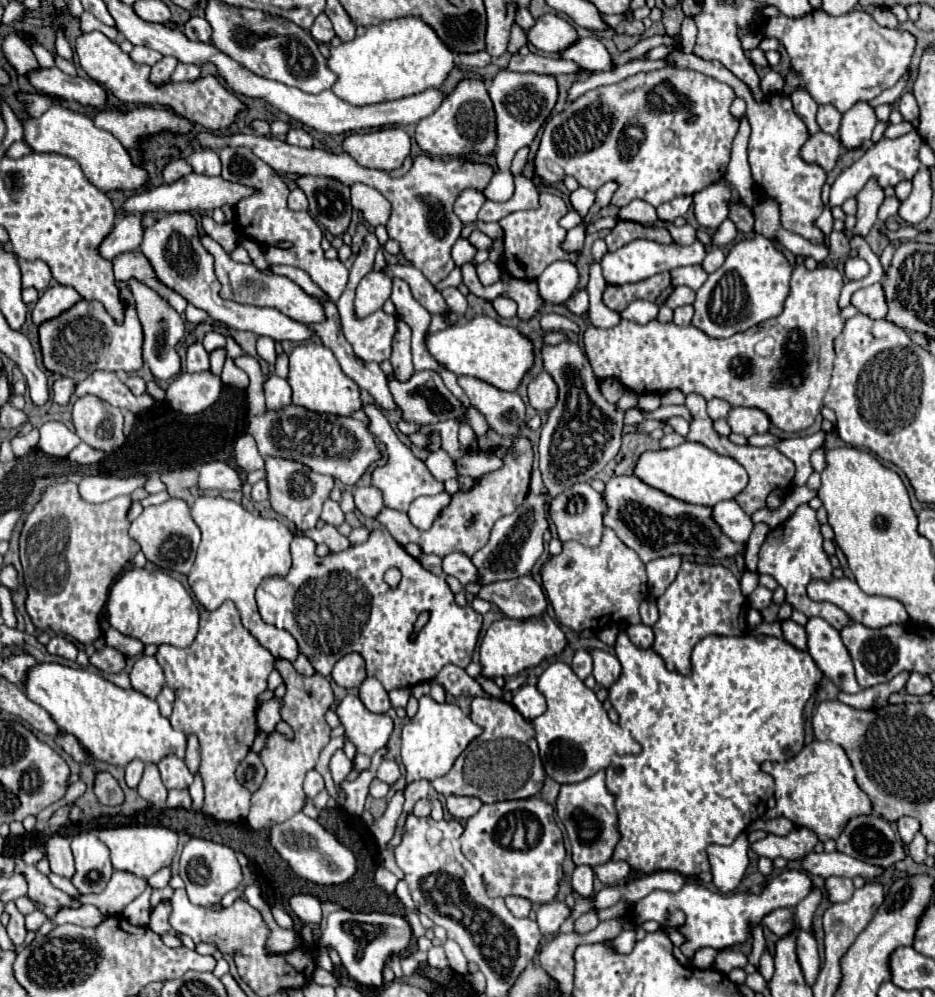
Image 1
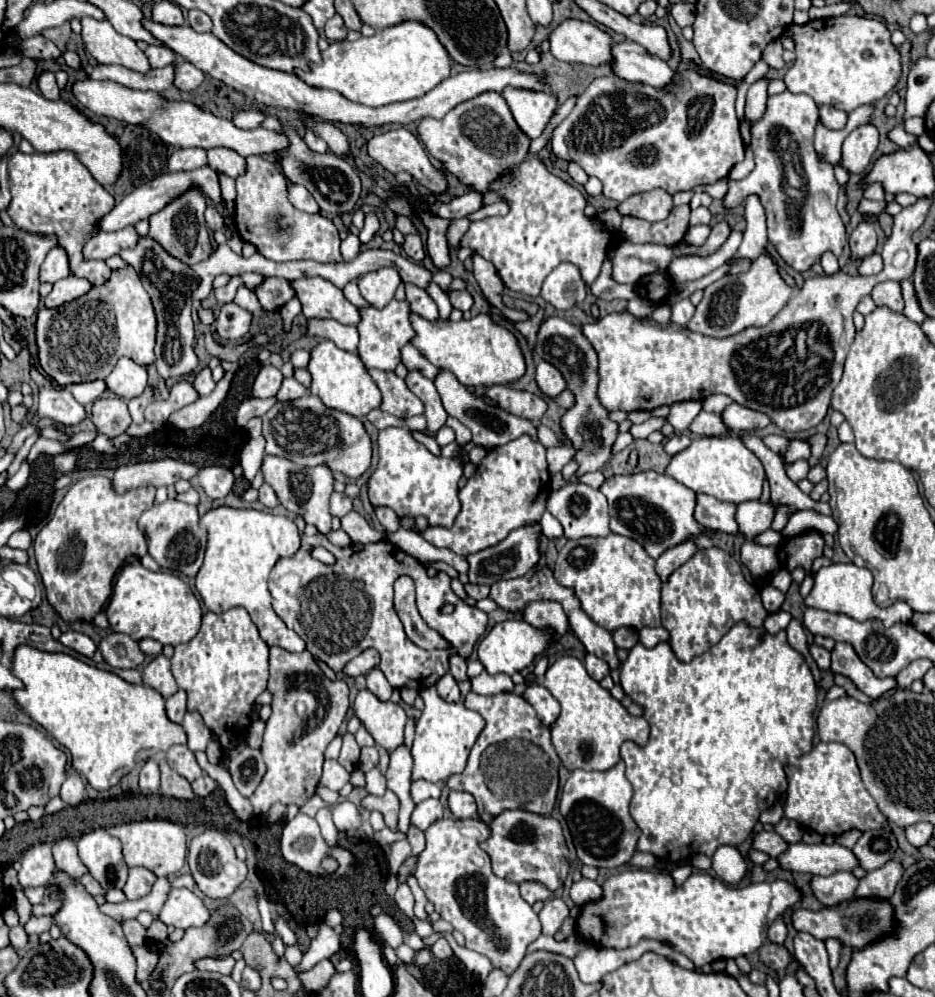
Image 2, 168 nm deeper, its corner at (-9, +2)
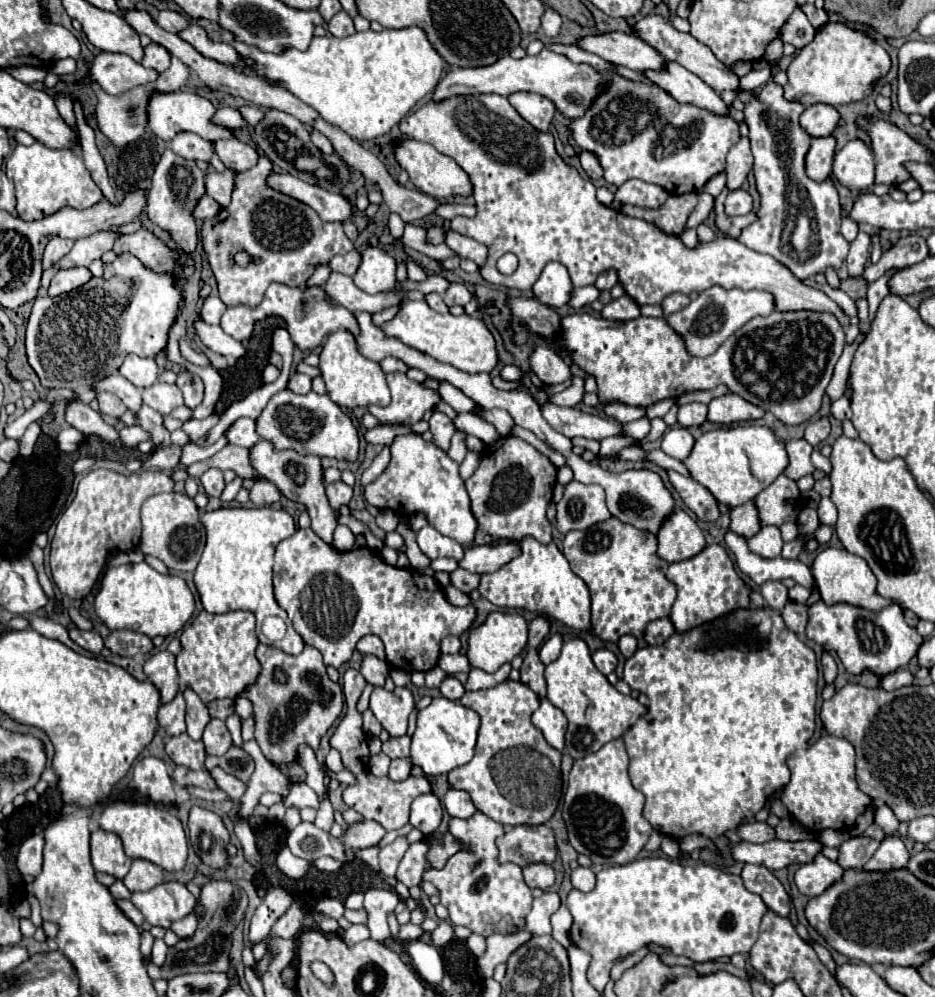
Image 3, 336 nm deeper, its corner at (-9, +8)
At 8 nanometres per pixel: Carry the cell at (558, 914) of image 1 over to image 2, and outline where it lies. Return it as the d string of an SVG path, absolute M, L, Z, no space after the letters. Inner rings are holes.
M549 898L543 906L543 910L539 912L539 920L543 924L543 934L555 936L567 918L569 918L567 904L561 898Z

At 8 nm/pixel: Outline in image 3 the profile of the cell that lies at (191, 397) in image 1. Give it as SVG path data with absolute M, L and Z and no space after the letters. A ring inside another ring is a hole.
M157 382L149 388L145 388L143 400L155 402L155 410L161 414L169 414L173 408L183 404L183 396L181 396L179 388L175 388L175 384L163 384L163 382Z

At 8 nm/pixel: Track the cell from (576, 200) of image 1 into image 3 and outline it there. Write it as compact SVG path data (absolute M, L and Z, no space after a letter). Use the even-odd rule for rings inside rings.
M587 150L581 152L581 166L587 172L587 176L593 178L593 180L597 180L597 178L603 176L603 168L599 164L599 158L593 152L587 152Z

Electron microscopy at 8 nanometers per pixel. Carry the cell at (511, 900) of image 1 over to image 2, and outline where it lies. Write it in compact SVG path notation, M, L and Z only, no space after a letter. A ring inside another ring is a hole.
M523 882L519 888L521 888L521 898L531 906L537 900L547 900L551 896L551 892L545 886L539 886L537 882Z

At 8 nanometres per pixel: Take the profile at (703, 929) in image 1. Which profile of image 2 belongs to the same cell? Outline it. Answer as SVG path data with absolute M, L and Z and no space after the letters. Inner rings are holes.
M625 870L605 880L601 900L581 908L577 932L605 948L629 948L641 938L669 942L701 968L715 960L729 960L755 952L767 940L769 926L801 900L801 888L787 880L731 888L707 872L697 872L677 888L669 874Z

